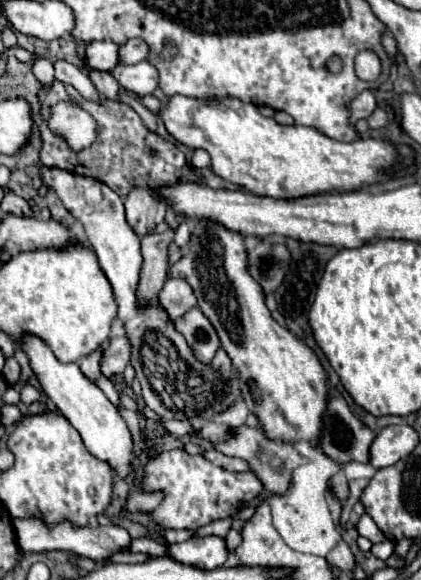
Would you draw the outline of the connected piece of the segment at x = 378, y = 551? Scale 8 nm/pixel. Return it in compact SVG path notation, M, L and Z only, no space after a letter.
M384 541L384 543L378 543L378 545L372 545L370 553L382 561L386 561L394 551L394 543L392 541Z

